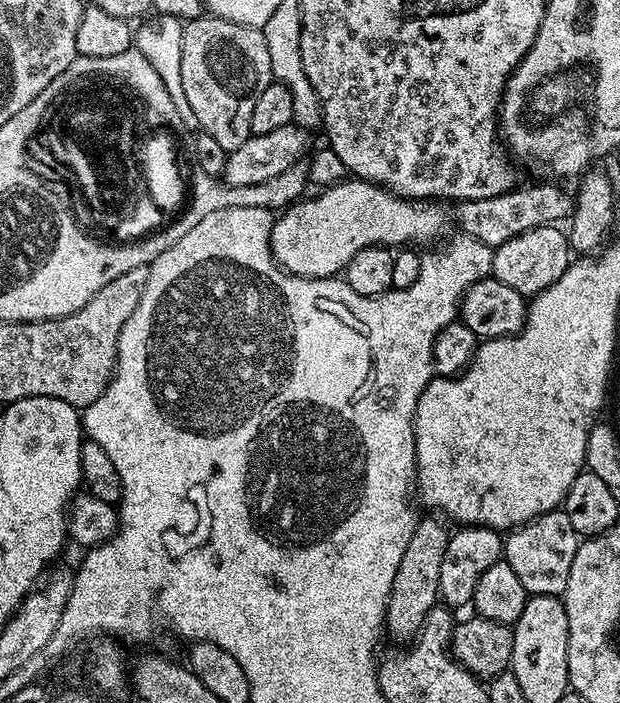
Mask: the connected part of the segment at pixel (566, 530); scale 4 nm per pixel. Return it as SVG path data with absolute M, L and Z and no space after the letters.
M562 510L543 512L526 525L507 533L503 559L518 574L518 582L533 596L559 597L566 586L574 554L582 543L581 537L570 526L570 518Z

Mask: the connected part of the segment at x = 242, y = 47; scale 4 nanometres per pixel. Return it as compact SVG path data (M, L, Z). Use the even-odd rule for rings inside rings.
M211 14L189 19L185 24L188 25L180 36L180 88L184 91L184 100L208 139L218 142L226 153L233 152L253 135L254 102L258 102L258 94L274 78L274 62L270 58L268 43L261 29L235 24Z

